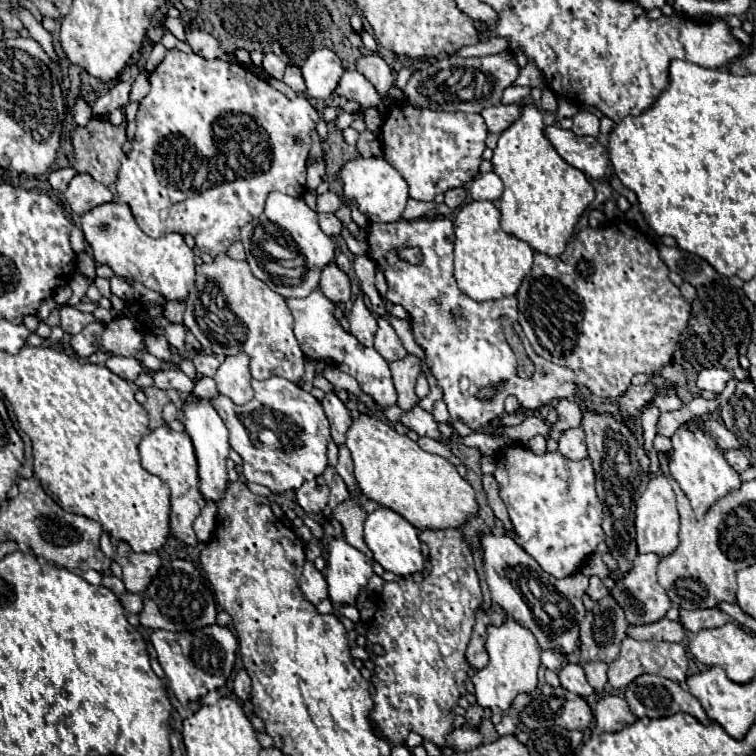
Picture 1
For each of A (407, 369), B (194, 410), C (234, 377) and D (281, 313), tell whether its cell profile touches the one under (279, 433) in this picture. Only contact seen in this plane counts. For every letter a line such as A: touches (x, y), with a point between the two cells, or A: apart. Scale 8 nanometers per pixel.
A: apart
B: touches (222, 420)
C: touches (238, 403)
D: touches (278, 376)

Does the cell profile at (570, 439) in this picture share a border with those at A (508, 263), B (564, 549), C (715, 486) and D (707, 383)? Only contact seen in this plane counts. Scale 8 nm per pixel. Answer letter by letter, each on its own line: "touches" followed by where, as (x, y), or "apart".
A: apart
B: touches (571, 459)
C: apart
D: apart

